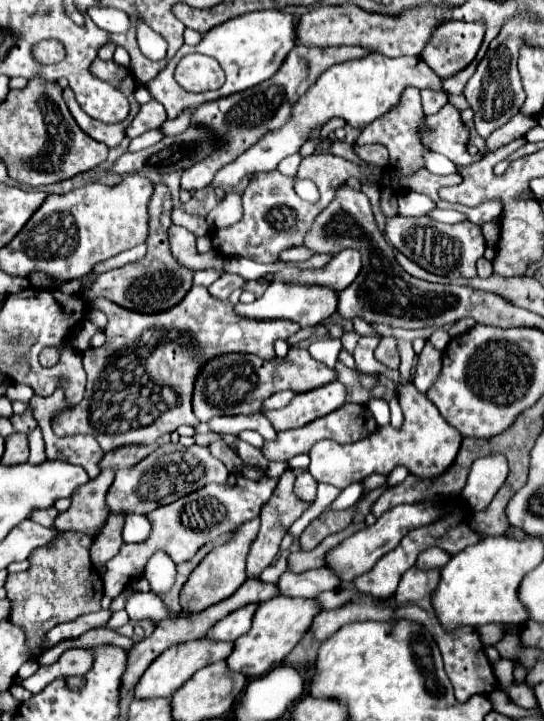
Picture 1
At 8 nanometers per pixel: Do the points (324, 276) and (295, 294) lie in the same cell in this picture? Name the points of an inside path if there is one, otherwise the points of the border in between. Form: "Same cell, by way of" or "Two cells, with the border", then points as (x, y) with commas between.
Two cells, with the border (269, 284), (274, 283), (278, 280), (282, 280), (286, 282), (286, 284), (307, 284), (310, 286), (328, 287), (330, 290), (336, 291), (338, 293)

